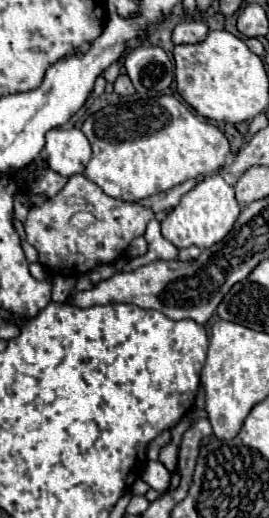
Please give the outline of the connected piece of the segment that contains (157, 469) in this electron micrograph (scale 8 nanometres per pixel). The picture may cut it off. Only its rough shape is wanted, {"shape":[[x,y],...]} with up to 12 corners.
{"shape":[[150,461],[142,479],[164,493],[170,471],[160,461]]}

